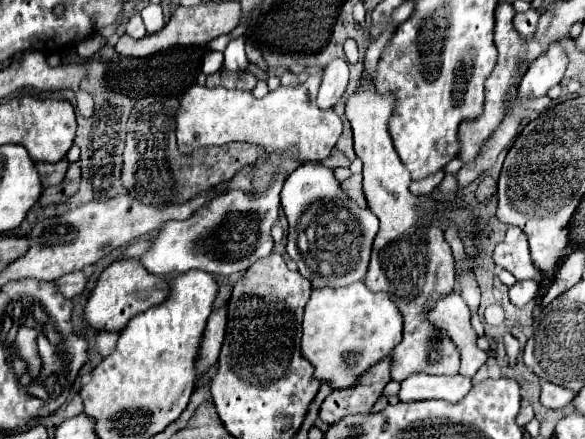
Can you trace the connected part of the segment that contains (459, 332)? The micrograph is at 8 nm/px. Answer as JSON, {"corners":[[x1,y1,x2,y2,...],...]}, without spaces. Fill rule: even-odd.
{"corners":[[458,292,444,296,430,310,430,320,434,322,436,328,448,332,448,336,458,346,462,356,460,374,472,378,478,372,478,368,488,360,488,354,476,346,478,334,470,324,470,310,462,296]]}

